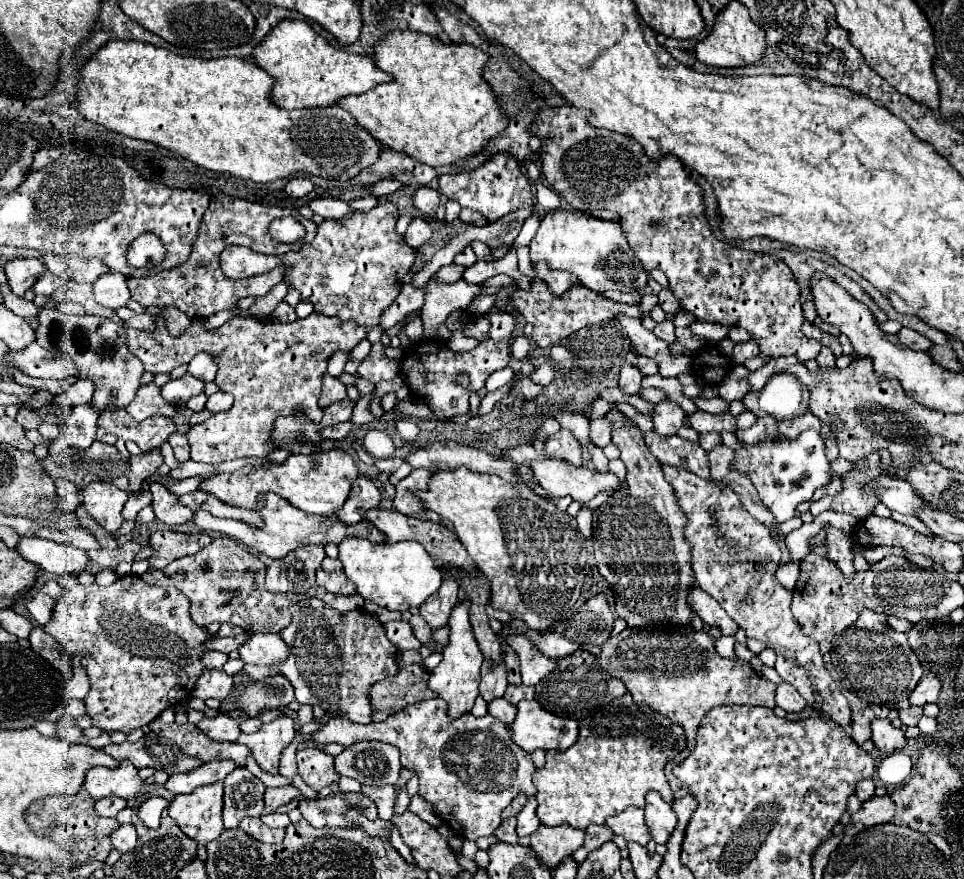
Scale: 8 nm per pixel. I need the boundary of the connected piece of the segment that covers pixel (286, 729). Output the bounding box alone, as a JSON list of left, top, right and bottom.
[238,715,296,775]

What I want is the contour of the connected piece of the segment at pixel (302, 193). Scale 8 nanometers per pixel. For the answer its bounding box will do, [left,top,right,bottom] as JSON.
[286,179,314,199]

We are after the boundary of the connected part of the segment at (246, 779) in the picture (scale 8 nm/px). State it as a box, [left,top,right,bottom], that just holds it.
[224,767,264,829]

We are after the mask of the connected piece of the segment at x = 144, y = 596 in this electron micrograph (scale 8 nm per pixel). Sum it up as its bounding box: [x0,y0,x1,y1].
[44,575,212,733]

